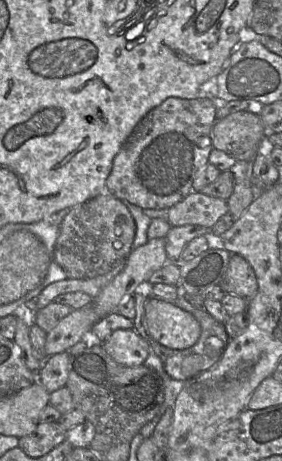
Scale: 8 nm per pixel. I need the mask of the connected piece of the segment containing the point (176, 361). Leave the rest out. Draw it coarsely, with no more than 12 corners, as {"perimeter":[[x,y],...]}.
{"perimeter":[[179,295],[172,303],[197,319],[199,340],[182,350],[150,337],[167,375],[186,382],[221,359],[224,324]]}

